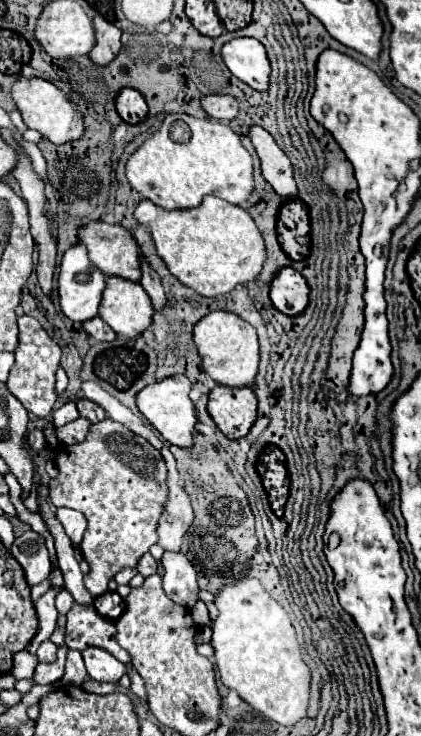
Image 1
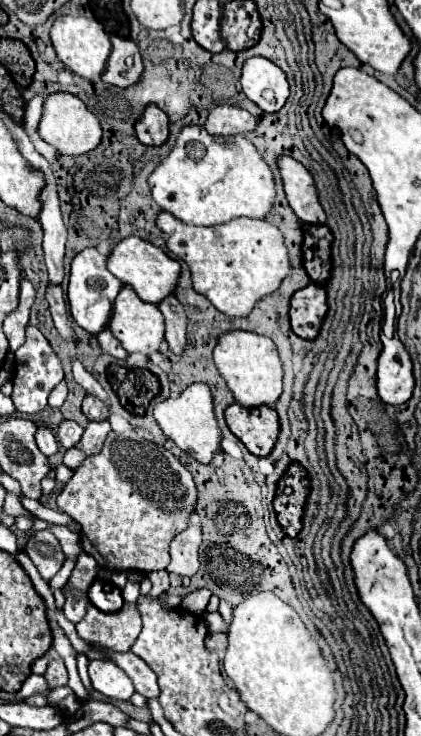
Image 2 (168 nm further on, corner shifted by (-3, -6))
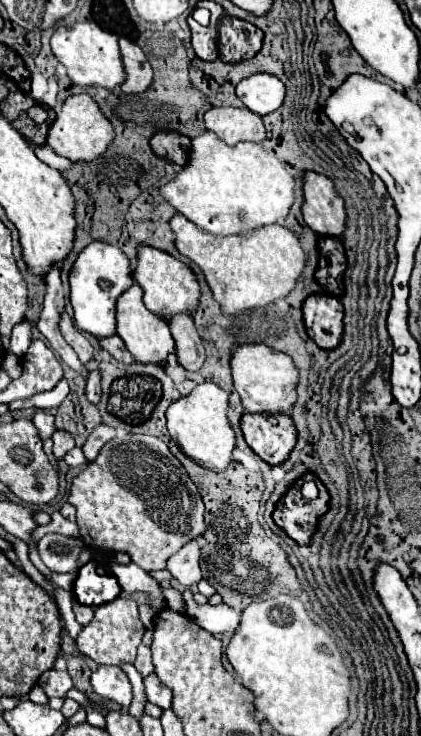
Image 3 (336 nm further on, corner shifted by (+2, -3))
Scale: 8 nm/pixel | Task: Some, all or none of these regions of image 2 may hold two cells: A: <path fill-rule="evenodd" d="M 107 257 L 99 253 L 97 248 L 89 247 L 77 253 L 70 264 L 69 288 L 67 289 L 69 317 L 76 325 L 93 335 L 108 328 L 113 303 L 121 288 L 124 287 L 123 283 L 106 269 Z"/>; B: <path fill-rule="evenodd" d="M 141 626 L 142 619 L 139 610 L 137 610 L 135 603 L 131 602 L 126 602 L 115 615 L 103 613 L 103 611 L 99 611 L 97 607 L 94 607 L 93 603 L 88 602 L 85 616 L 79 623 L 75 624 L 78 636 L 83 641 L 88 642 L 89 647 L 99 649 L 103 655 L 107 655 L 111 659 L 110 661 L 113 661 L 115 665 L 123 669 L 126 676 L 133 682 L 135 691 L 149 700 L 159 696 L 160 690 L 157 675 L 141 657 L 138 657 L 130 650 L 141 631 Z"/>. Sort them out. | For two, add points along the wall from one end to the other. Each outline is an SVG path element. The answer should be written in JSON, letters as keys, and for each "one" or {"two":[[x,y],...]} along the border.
{"A":"one","B":{"two":[[89,644],[97,644],[115,651],[130,650]]}}

